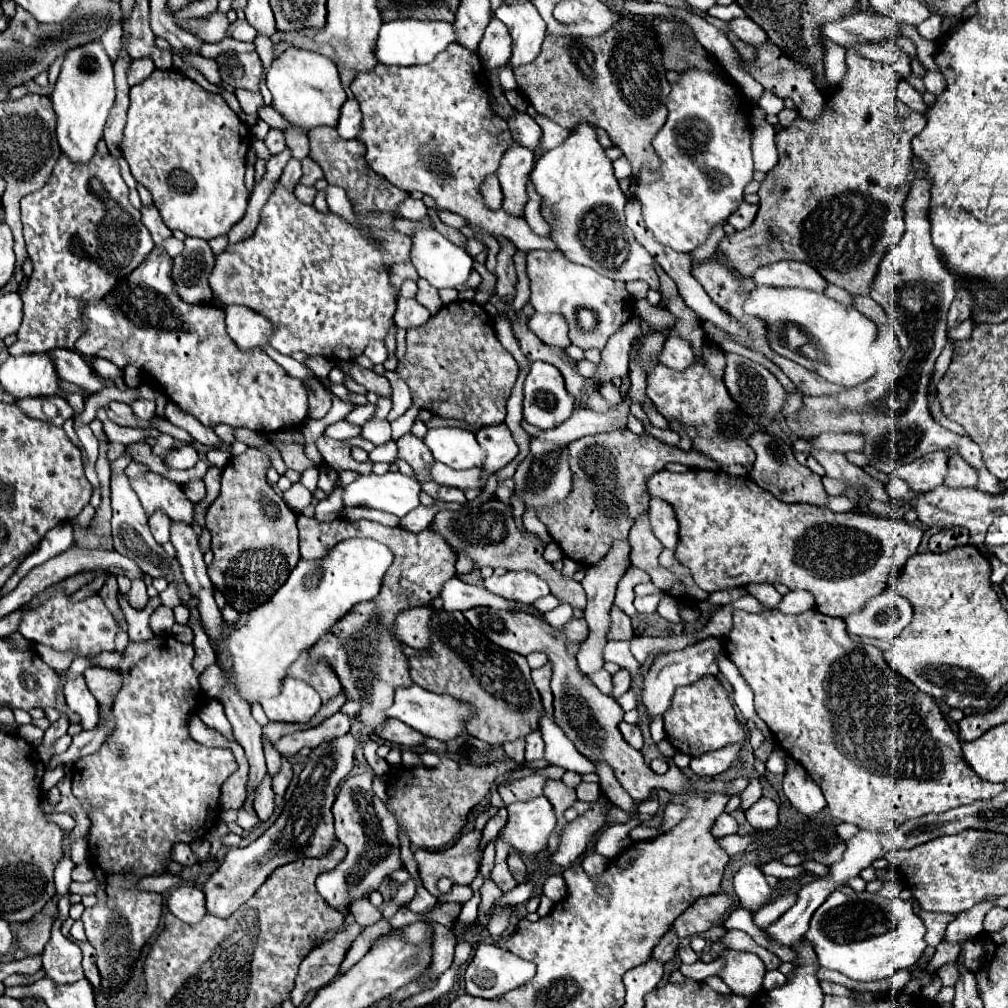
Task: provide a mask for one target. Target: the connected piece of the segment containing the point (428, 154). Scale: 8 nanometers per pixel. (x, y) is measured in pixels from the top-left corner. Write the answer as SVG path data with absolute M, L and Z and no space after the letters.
M450 45L442 51L432 63L428 65L414 65L414 67L396 67L396 65L376 65L370 73L358 73L354 83L350 85L354 97L360 103L360 111L364 115L362 133L358 139L366 145L366 161L378 175L384 175L392 185L398 189L412 193L422 191L424 195L434 197L438 207L452 211L466 219L466 225L476 227L474 239L484 243L486 251L486 235L504 235L520 251L530 249L556 249L548 237L536 235L530 225L520 219L506 215L506 211L490 211L480 195L480 185L492 173L496 173L502 155L510 149L512 135L508 123L498 117L490 107L488 85L484 79L484 67L476 53L460 47Z

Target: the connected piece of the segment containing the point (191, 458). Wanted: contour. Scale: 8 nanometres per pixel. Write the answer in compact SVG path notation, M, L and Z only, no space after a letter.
M180 445L168 457L168 465L174 469L190 469L198 463L198 453L192 445Z

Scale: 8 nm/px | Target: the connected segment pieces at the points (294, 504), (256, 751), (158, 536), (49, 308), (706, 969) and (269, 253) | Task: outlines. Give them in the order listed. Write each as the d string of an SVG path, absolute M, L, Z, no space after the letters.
M294 483L288 491L282 493L282 497L284 497L284 501L288 503L288 507L294 509L294 511L298 511L298 513L300 513L300 509L304 509L306 505L310 505L310 501L312 501L310 491L308 491L304 485L300 485L300 483Z
M226 685L226 691L222 691L220 701L224 705L228 721L232 723L234 739L244 747L244 753L246 753L246 759L250 765L246 791L250 791L250 789L258 791L258 787L266 775L264 751L262 751L262 741L260 741L262 727L250 715L250 705L242 703L242 699L238 699L238 693L234 691L232 685Z
M156 511L152 517L150 517L150 529L152 529L152 535L154 539L164 545L168 539L170 539L170 519L166 517L166 513L162 511Z
M94 153L88 165L76 165L66 155L60 155L48 183L26 195L20 201L20 207L24 241L34 271L28 287L20 295L24 301L24 321L16 333L18 341L8 347L8 351L10 355L24 355L46 353L56 347L74 349L76 339L86 331L82 327L82 307L78 307L78 303L96 303L104 299L118 285L118 281L126 279L126 275L130 275L154 247L150 231L142 223L140 211L130 205L128 187L120 175L120 165L110 153Z
M714 959L712 963L702 963L702 961L696 961L692 965L682 965L680 971L690 977L690 979L696 979L696 981L704 981L706 977L710 975L718 975L718 971L722 969L722 959Z
M276 181L266 205L260 211L260 221L258 221L258 227L256 227L254 235L244 239L244 241L234 243L234 245L228 245L226 251L216 255L216 265L214 265L214 269L208 277L208 285L212 289L212 295L216 299L220 299L224 305L244 305L244 307L260 313L262 317L266 317L274 327L268 341L282 355L292 355L294 351L304 351L306 355L320 355L320 357L326 357L326 359L332 359L332 361L342 361L342 359L344 361L354 361L356 357L360 357L364 353L368 339L382 339L382 341L386 339L386 331L394 323L392 319L394 319L394 311L396 311L396 291L394 291L394 285L390 283L390 271L388 269L390 269L392 263L408 261L410 259L410 247L412 247L412 241L410 241L408 235L400 235L400 233L392 231L394 219L390 219L390 215L368 215L368 217L358 215L358 217L366 225L366 229L372 233L372 237L382 243L382 249L378 249L370 241L366 241L366 237L360 233L360 229L350 225L346 219L342 219L334 213L316 211L312 205L306 205L306 203L298 201L292 191L288 191L286 187L282 187L280 181Z

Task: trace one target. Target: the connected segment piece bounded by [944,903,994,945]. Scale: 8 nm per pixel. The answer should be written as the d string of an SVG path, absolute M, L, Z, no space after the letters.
M978 903L978 905L974 905L970 911L960 913L960 915L948 925L944 939L950 941L950 943L962 945L968 937L980 935L980 933L984 931L984 929L982 929L982 921L984 921L986 913L988 913L992 907L994 907L992 903Z

